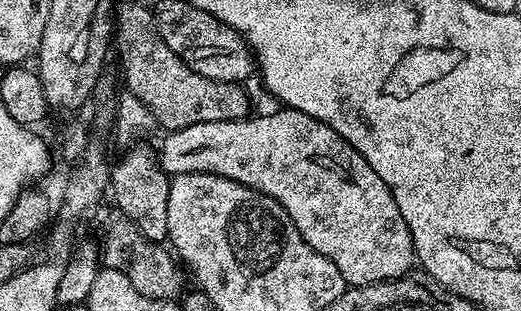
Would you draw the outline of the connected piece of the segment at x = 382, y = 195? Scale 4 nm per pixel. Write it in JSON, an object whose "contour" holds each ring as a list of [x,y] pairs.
{"contour":[[[279,107],[276,113],[267,113],[264,117],[248,115],[242,121],[193,123],[189,127],[170,130],[164,137],[167,138],[163,146],[157,149],[157,164],[164,173],[216,173],[218,177],[247,185],[281,203],[297,231],[301,231],[301,239],[305,239],[317,255],[325,255],[325,259],[341,271],[348,286],[404,277],[416,264],[413,237],[405,219],[401,219],[397,199],[393,199],[381,175],[377,175],[377,171],[373,171],[363,156],[341,139],[333,127],[318,121],[313,115]]]}

